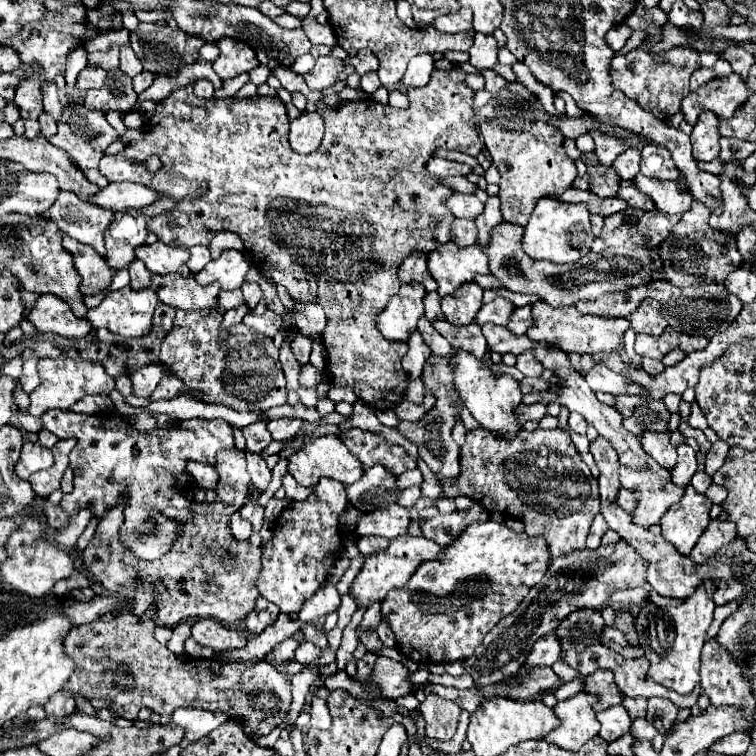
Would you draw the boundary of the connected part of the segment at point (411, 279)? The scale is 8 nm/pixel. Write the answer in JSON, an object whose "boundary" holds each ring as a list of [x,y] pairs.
{"boundary":[[[413,253],[399,265],[399,279],[401,283],[421,283],[427,293],[437,289],[437,283],[433,283],[433,277],[427,269],[427,255],[425,253]]]}

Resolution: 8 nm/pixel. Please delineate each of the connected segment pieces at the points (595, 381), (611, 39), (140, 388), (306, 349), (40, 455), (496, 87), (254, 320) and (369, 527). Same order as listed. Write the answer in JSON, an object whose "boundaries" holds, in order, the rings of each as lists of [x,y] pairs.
{"boundaries":[[[[603,363],[593,365],[589,371],[583,371],[581,375],[593,391],[603,391],[611,395],[623,395],[625,391],[637,391],[637,387],[629,387],[629,383],[625,383],[625,377],[611,371]]],[[[619,25],[619,27],[613,27],[613,29],[607,31],[605,43],[607,43],[613,51],[619,51],[619,49],[625,45],[625,41],[627,41],[629,37],[631,37],[631,35],[629,35],[629,27]]],[[[151,363],[147,367],[141,367],[139,371],[131,373],[131,383],[133,383],[133,395],[137,397],[149,397],[155,387],[159,385],[159,381],[165,375],[165,367],[161,367],[159,363]]],[[[297,333],[293,339],[293,353],[297,355],[299,363],[305,365],[309,359],[309,353],[311,353],[311,341],[307,337],[303,337],[301,333]]],[[[25,441],[23,449],[21,449],[21,457],[15,467],[15,473],[21,479],[29,479],[33,473],[37,473],[41,469],[49,469],[51,465],[53,465],[53,455],[49,449],[41,447],[39,443]]],[[[483,71],[483,77],[485,77],[485,89],[491,93],[491,95],[497,95],[505,85],[507,85],[507,81],[501,77],[501,75],[497,75],[495,71]]],[[[267,309],[263,315],[255,315],[255,313],[249,311],[249,313],[243,317],[243,323],[245,323],[247,327],[255,329],[257,333],[275,337],[275,333],[277,333],[279,327],[281,327],[281,317],[279,317],[277,313],[273,313],[273,311],[269,311],[269,309]]],[[[391,503],[361,515],[355,525],[355,535],[381,535],[385,539],[395,539],[407,533],[409,521],[409,509]]]]}

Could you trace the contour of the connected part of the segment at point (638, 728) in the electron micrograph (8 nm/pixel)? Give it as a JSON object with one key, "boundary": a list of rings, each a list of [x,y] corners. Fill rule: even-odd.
{"boundary":[[[635,719],[633,721],[633,733],[640,738],[654,738],[659,733],[647,719]]]}

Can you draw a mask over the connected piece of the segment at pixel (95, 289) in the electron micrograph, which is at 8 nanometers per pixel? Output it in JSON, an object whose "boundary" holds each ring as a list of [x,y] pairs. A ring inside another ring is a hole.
{"boundary":[[[65,235],[63,243],[65,243],[67,251],[71,251],[75,267],[83,277],[79,291],[83,295],[103,293],[111,285],[115,271],[109,271],[109,267],[105,267],[105,259],[101,255],[97,255],[97,251],[93,251],[93,247],[85,247],[83,243],[69,239],[69,235]]]}

